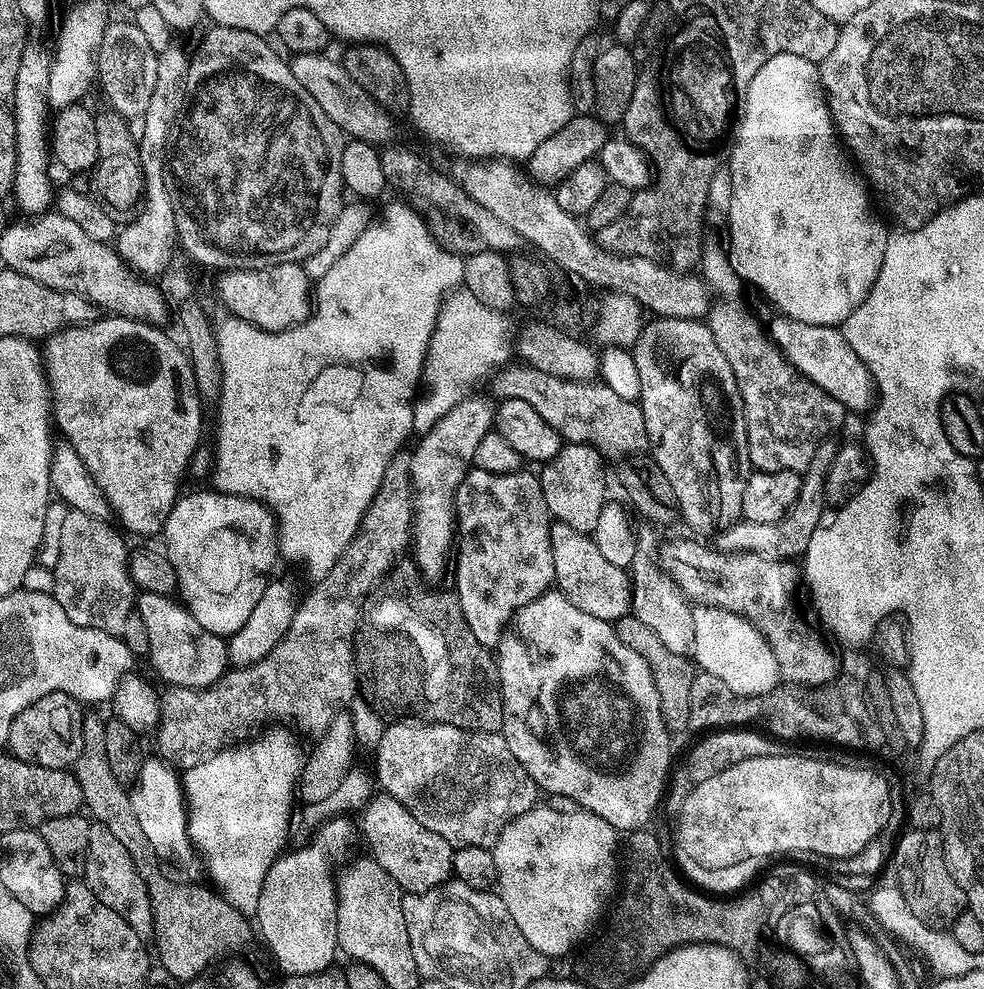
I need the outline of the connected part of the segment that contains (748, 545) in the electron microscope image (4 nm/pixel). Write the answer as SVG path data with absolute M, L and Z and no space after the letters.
M825 442L818 446L808 471L803 473L800 482L800 497L796 499L796 505L793 508L789 508L782 514L782 518L778 518L775 522L762 522L761 524L757 520L747 518L733 522L727 528L715 533L715 551L725 554L751 554L766 560L786 560L789 562L803 557L806 546L810 546L810 534L814 534L814 530L821 527L820 515L826 511L824 479L836 449L837 445L832 442Z

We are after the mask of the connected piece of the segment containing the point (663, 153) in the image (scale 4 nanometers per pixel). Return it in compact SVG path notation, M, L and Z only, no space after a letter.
M645 63L636 78L634 98L630 98L630 106L626 106L622 132L646 157L654 173L654 183L633 191L634 214L618 218L618 222L602 229L598 242L608 251L622 252L626 256L651 254L655 259L666 262L667 267L686 272L701 263L700 235L704 232L710 182L725 163L726 157L723 154L686 154L684 148L672 140L672 132L660 118L656 82L652 76L654 66Z

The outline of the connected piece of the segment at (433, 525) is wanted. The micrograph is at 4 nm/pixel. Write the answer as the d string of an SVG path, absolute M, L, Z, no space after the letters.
M469 394L454 406L454 410L450 410L450 414L438 418L434 430L419 437L420 445L410 454L414 487L414 558L430 576L442 573L440 571L447 564L449 567L450 553L454 548L456 491L468 469L473 467L472 459L478 450L478 442L493 431L496 422L497 405L493 397L476 395Z

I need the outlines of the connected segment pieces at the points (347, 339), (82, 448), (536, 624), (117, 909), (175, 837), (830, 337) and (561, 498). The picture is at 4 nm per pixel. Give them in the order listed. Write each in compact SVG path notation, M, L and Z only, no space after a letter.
M398 198L393 204L388 204L380 212L381 220L365 223L360 231L360 237L326 270L323 278L314 284L314 307L310 314L300 324L281 332L263 332L229 315L228 320L215 325L217 346L220 350L221 362L221 394L218 401L220 408L220 429L216 432L214 445L214 467L210 473L215 487L226 494L248 496L251 500L260 500L268 505L276 514L278 523L278 552L288 560L305 560L309 564L313 577L320 579L336 565L336 560L350 546L350 542L360 530L360 523L379 490L382 474L386 474L386 466L396 457L397 452L405 447L412 431L412 406L418 395L418 385L424 375L424 359L428 353L430 340L436 329L436 319L440 314L441 305L453 290L459 289L464 283L463 255L451 252L449 248L436 240L427 220L412 204Z
M113 315L111 318L97 318L90 324L78 324L74 328L66 328L62 332L55 332L47 337L48 352L43 353L42 360L46 365L46 375L48 377L48 390L52 402L52 415L55 427L60 432L63 439L74 450L78 450L78 458L86 462L86 470L98 482L102 494L106 494L109 507L124 519L124 524L132 532L137 532L140 536L152 536L161 531L170 514L170 510L175 506L180 488L180 475L186 472L189 467L189 460L195 454L197 448L201 447L200 431L204 428L204 412L202 401L198 390L195 388L194 370L188 360L188 353L178 343L175 344L166 333L163 327L147 323L142 320L130 320L126 316Z
M545 594L534 598L522 610L513 616L510 627L498 645L498 671L500 673L500 693L504 703L504 727L502 735L506 746L510 746L510 754L518 758L518 762L534 778L537 789L541 793L570 798L577 809L598 814L620 834L631 834L649 827L652 815L664 796L664 787L668 784L668 771L672 768L672 736L666 726L662 706L658 698L658 686L654 686L654 674L650 674L650 666L642 662L642 654L634 654L622 638L618 638L615 627L602 618L594 618L594 614L586 614L578 610L570 601L559 594Z
M90 823L90 842L86 846L86 862L84 863L83 883L94 890L94 894L114 914L126 918L126 922L140 936L148 942L152 939L152 904L149 902L148 891L144 886L144 879L138 874L134 862L130 862L130 854L126 854L122 842L106 830L106 826Z
M145 759L137 771L137 777L129 796L138 819L138 826L154 847L157 857L168 865L190 866L196 857L196 847L188 832L187 803L179 773L163 759Z
M781 315L776 328L774 343L780 355L814 386L818 386L830 398L842 402L849 413L863 413L869 407L868 395L874 392L873 385L864 364L856 357L854 350L848 348L843 331L839 327L814 326L810 322L798 322L794 318Z
M565 443L559 454L541 467L544 469L539 469L538 475L542 486L542 494L546 498L548 514L553 521L570 526L570 530L578 530L585 534L595 533L598 526L598 514L602 514L606 503L604 491L608 488L608 480L604 477L603 463L605 464L605 461L602 459L600 452L591 448L589 444Z

